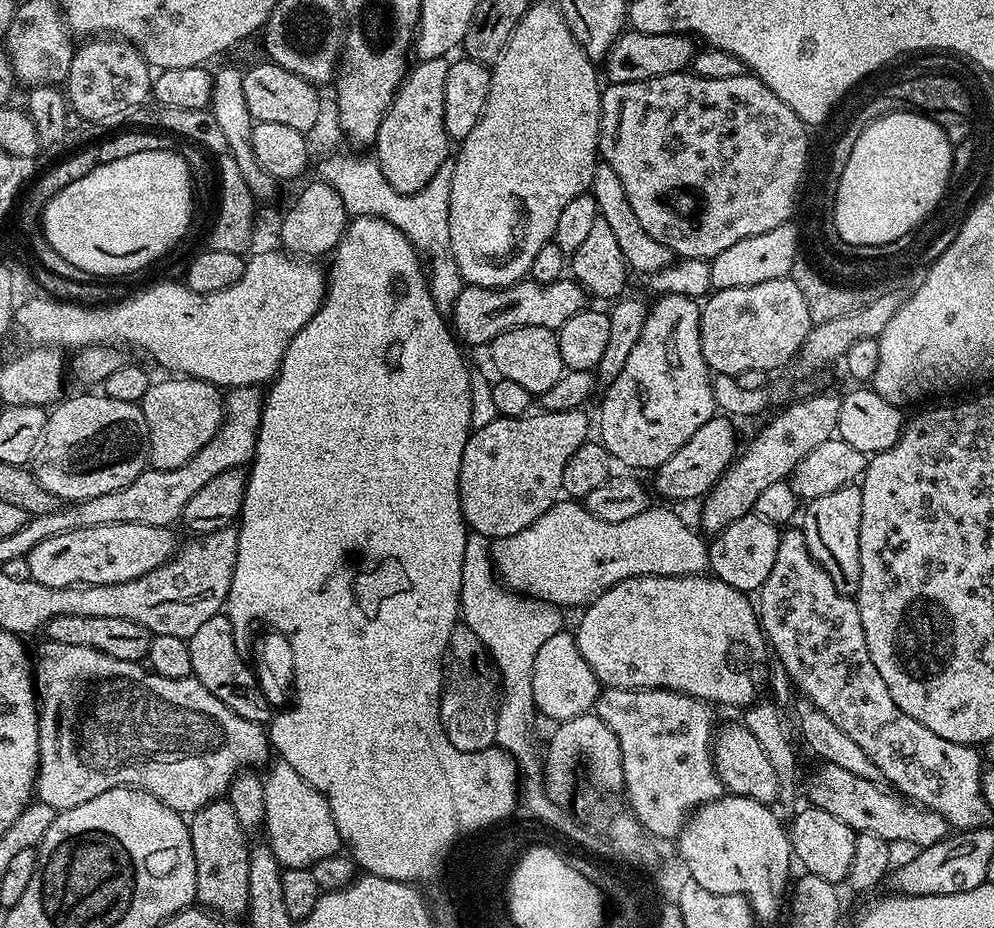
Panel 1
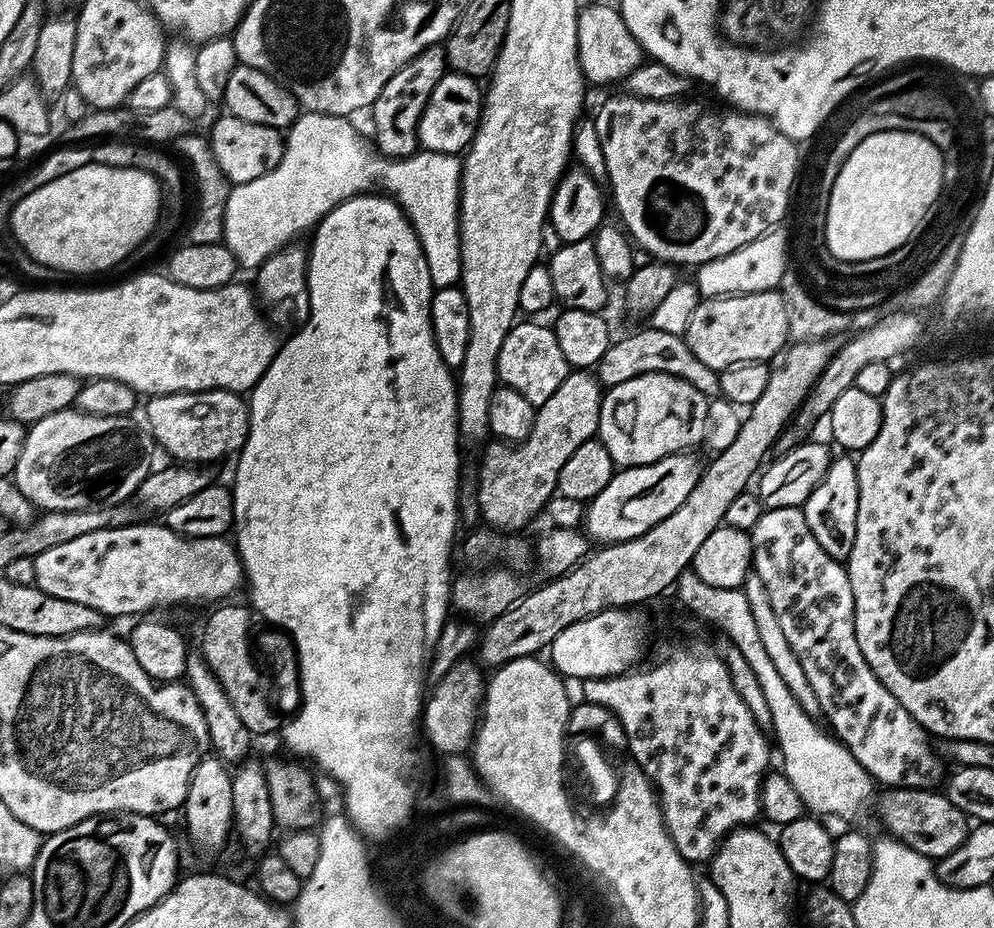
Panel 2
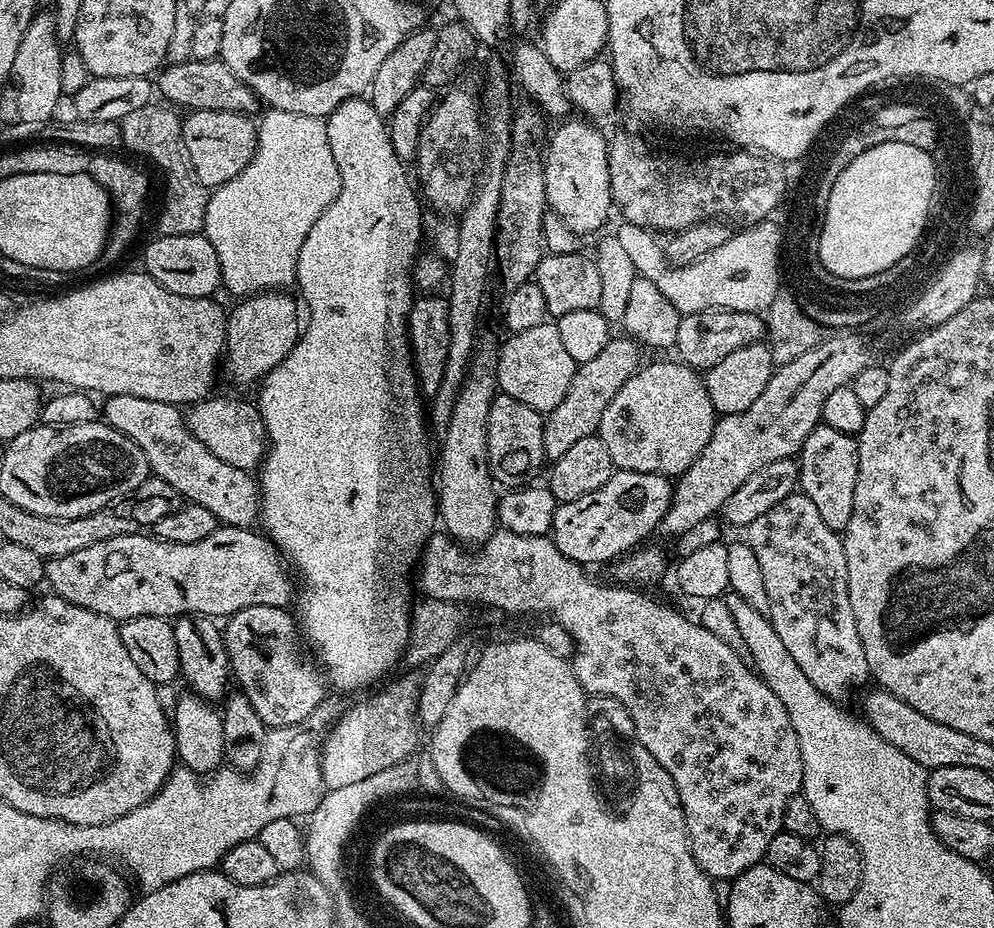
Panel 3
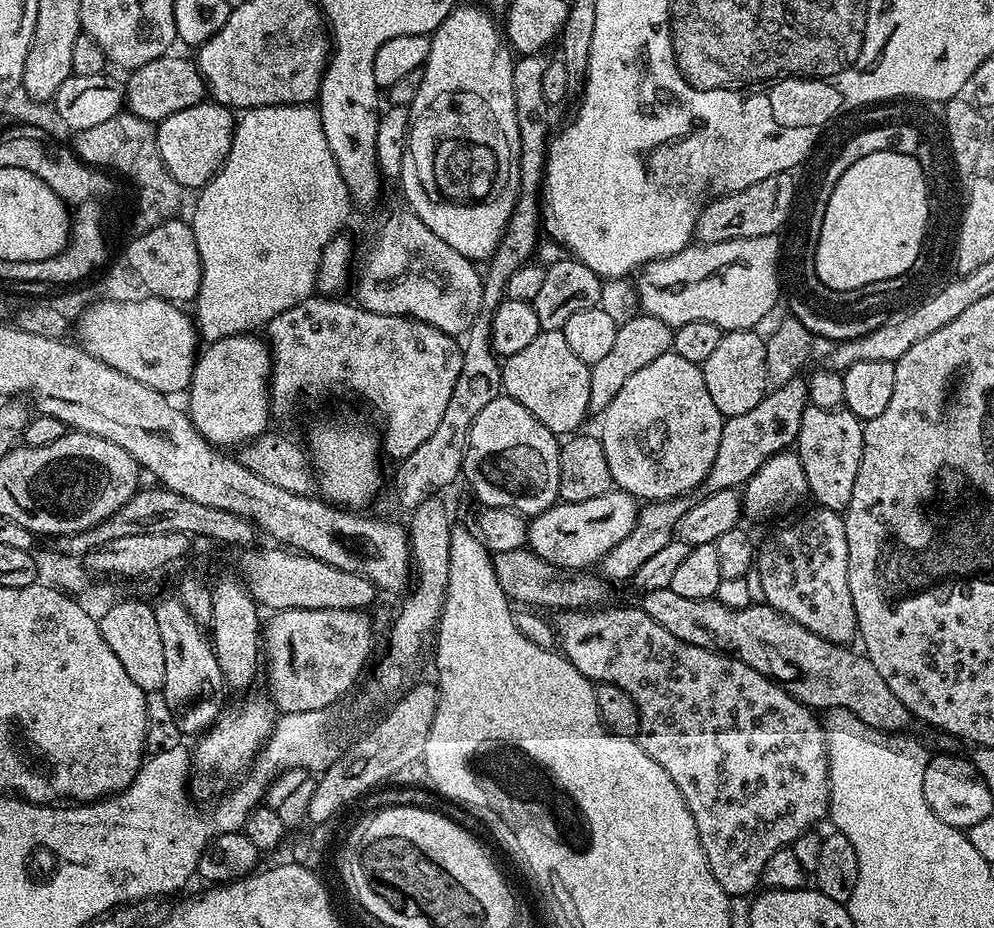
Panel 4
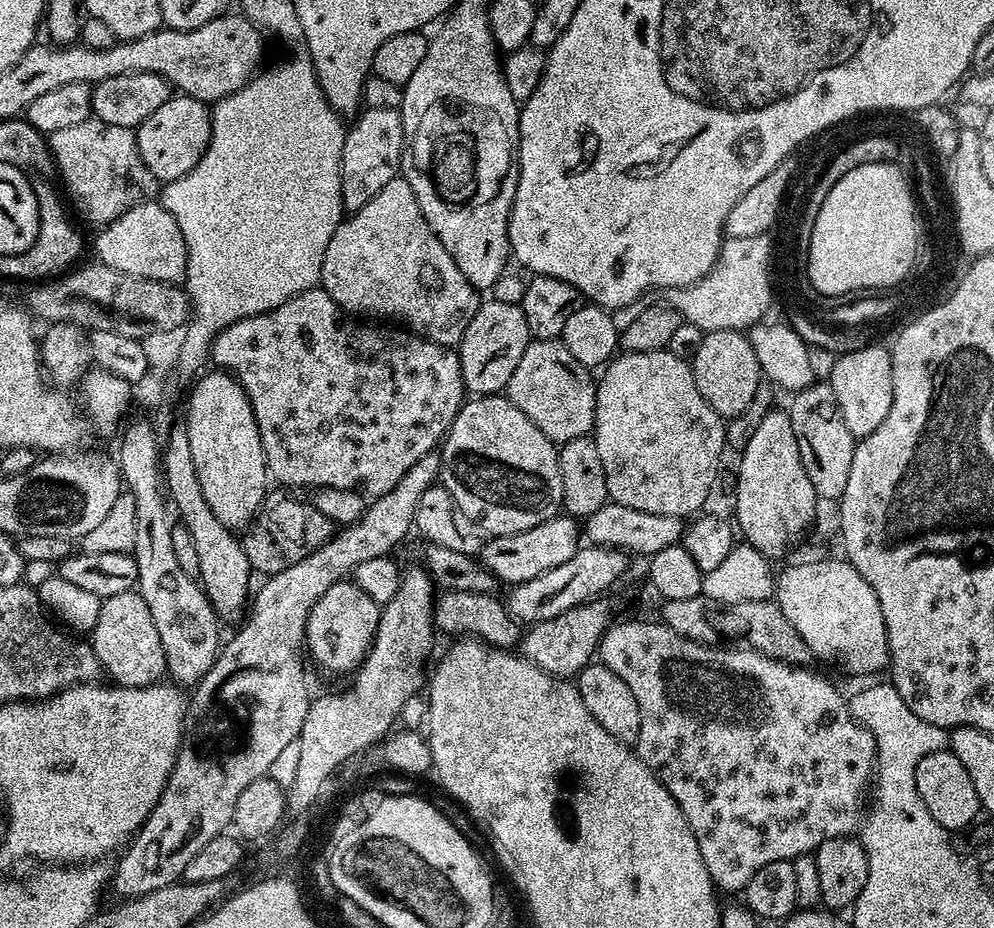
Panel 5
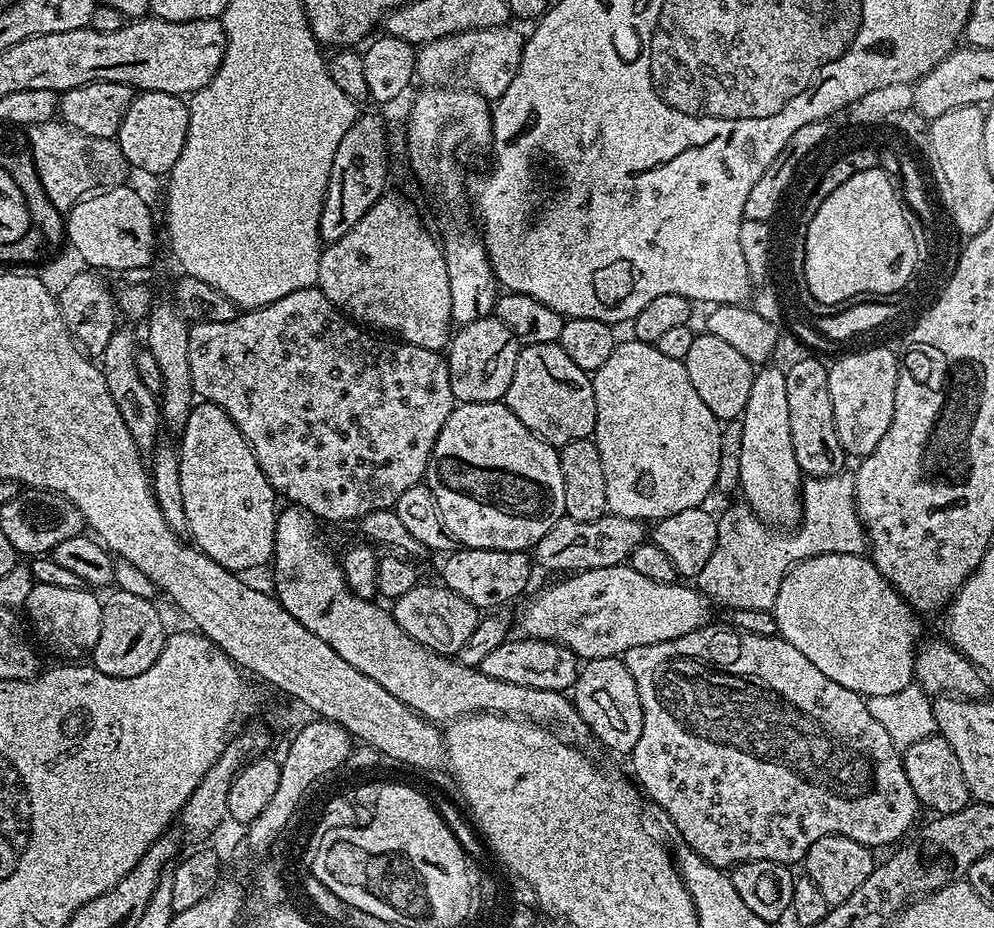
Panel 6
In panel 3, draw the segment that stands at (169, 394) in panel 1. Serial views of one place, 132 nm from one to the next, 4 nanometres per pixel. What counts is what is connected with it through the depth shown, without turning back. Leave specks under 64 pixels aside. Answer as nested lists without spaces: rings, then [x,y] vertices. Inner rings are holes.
[[[216,396],[196,401],[187,409],[186,419],[190,434],[214,454],[214,458],[222,458],[222,462],[230,462],[230,466],[255,469],[268,446],[268,435],[262,422],[260,409],[244,400],[231,400],[228,396]]]

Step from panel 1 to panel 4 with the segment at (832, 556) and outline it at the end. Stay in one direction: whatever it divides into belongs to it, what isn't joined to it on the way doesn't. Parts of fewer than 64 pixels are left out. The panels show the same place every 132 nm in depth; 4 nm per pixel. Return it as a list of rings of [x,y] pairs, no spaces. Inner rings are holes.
[[[811,403],[805,408],[794,448],[802,462],[802,470],[806,470],[808,496],[816,499],[819,507],[842,514],[850,506],[854,478],[858,478],[858,462],[862,462],[863,445],[863,423],[850,409],[843,406],[819,408]]]

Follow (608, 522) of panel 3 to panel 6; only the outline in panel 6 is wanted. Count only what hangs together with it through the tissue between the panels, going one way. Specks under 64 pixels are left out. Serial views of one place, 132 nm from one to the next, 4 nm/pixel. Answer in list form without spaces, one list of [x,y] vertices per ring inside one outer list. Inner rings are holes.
[[[461,547],[445,560],[448,561],[444,564],[443,587],[454,590],[454,594],[466,598],[475,608],[481,610],[496,610],[501,606],[508,606],[504,604],[510,603],[511,600],[518,599],[532,576],[532,568],[534,569],[533,557],[528,552],[514,550]]]

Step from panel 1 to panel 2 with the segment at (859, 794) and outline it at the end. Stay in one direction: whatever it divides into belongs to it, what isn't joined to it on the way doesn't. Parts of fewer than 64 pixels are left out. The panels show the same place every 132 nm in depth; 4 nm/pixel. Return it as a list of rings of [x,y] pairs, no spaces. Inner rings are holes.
[[[888,788],[875,797],[874,812],[880,815],[880,824],[893,840],[918,850],[918,854],[935,862],[958,850],[970,831],[970,817],[943,791],[930,788]]]

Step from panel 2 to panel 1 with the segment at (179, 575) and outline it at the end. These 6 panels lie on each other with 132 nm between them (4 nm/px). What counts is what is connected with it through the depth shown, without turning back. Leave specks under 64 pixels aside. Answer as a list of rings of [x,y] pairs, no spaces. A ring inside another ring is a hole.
[[[107,524],[106,526],[90,526],[86,530],[70,530],[70,534],[56,534],[54,538],[48,538],[46,542],[40,542],[30,550],[26,557],[30,566],[30,574],[33,580],[37,580],[42,586],[54,586],[55,588],[75,588],[86,584],[97,584],[98,586],[110,586],[111,584],[121,584],[130,582],[134,578],[142,578],[144,574],[150,574],[158,566],[162,566],[166,561],[172,559],[178,551],[178,539],[172,533],[171,527],[159,528],[158,526],[142,526],[141,524]]]

